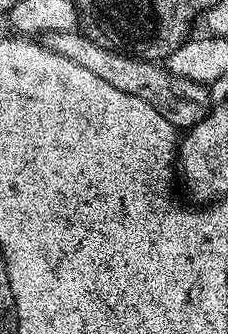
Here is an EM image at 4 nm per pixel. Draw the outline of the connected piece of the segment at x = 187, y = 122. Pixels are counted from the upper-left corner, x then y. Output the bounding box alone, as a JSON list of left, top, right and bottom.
[43,30,210,128]

